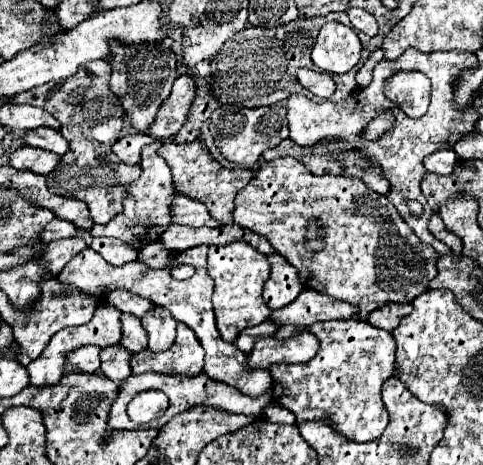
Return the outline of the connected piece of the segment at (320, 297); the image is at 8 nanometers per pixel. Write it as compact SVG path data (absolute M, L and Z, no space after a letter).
M304 289L294 303L272 311L270 321L274 321L278 327L294 325L294 327L308 327L318 321L330 321L330 319L350 319L356 313L356 307L350 303L332 299L330 295L318 293L314 289Z

